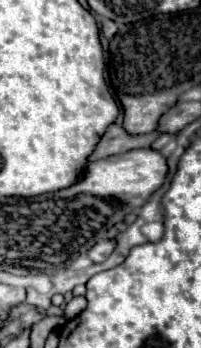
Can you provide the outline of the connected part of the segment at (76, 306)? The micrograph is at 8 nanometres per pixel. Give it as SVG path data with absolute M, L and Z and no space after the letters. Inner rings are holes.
M78 296L78 298L72 298L66 308L64 308L64 316L70 320L74 316L78 316L78 312L82 312L82 308L86 306L86 298L84 296Z

